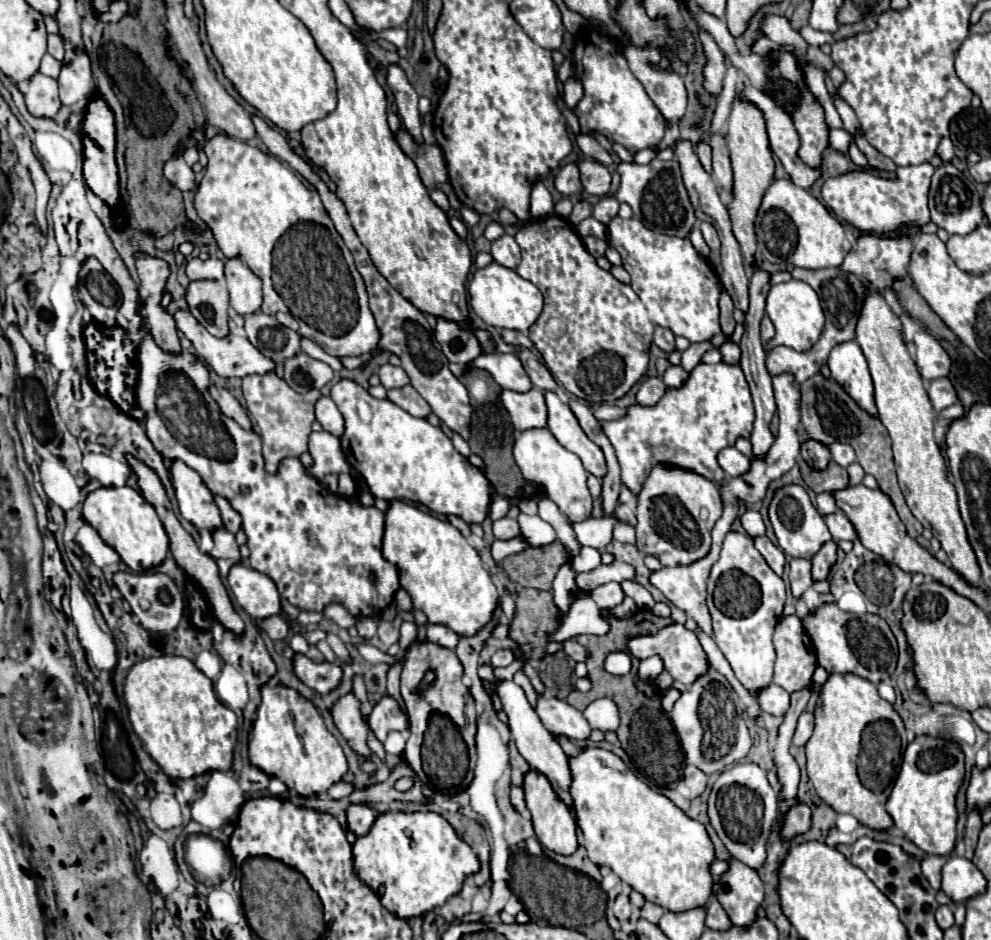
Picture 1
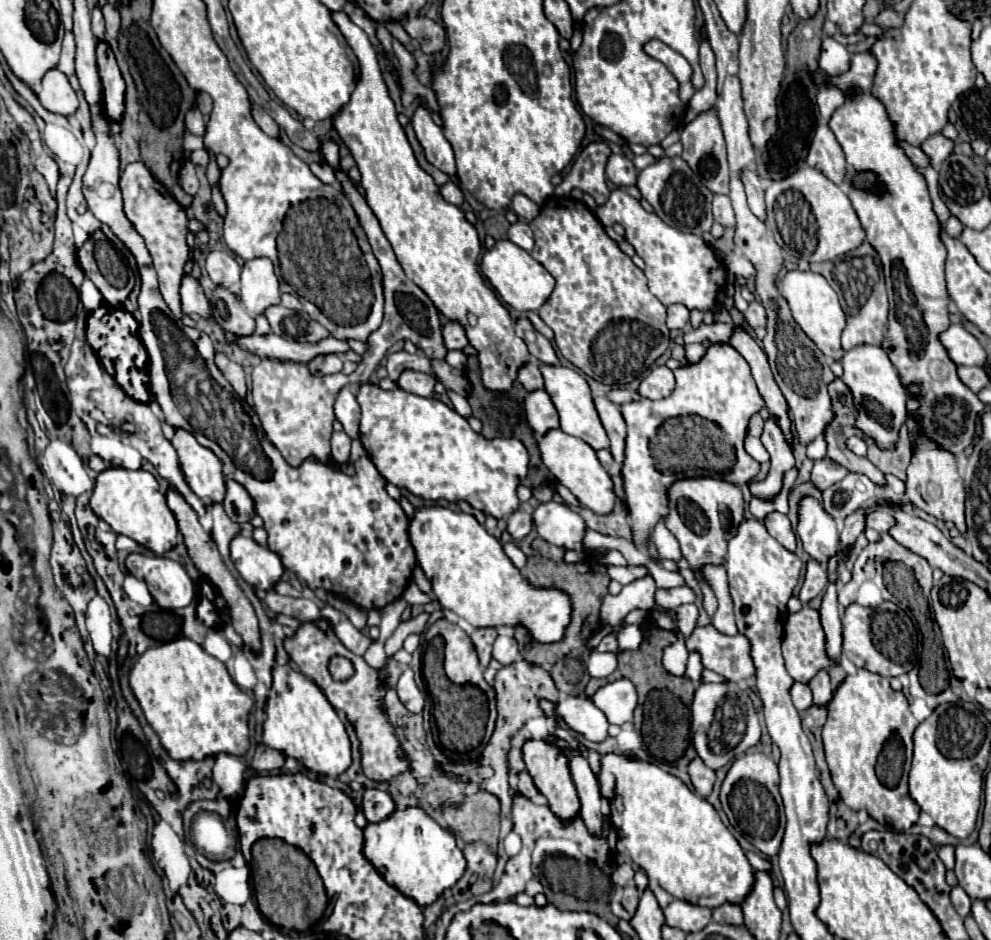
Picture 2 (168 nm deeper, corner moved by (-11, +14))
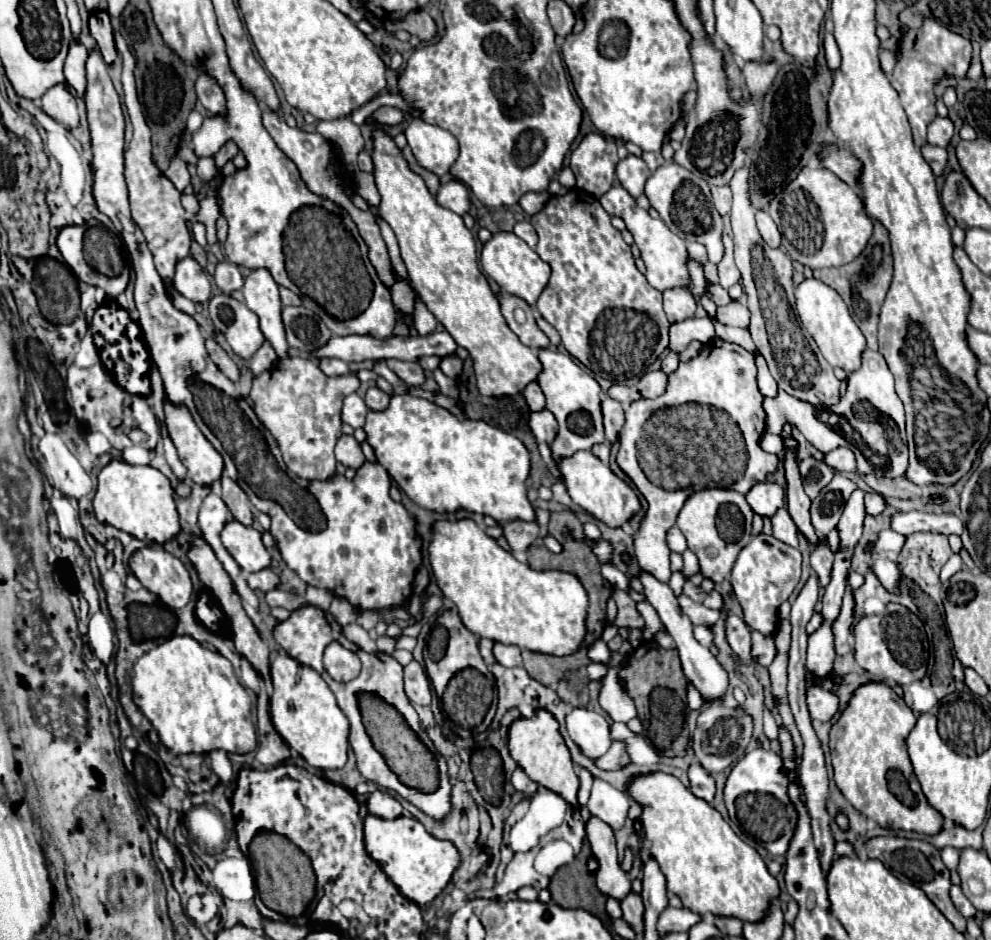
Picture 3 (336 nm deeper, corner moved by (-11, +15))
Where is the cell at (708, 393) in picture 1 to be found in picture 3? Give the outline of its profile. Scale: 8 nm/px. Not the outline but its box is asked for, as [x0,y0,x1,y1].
[617,337,779,583]

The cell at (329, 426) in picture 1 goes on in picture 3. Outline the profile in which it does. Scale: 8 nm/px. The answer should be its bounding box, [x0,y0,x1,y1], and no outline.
[341,393,367,429]

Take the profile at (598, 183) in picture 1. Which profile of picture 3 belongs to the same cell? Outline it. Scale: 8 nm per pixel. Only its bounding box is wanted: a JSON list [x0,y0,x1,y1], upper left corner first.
[615,155,651,197]

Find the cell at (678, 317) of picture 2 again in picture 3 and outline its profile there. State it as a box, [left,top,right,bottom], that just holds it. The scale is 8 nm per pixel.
[663,289,697,323]

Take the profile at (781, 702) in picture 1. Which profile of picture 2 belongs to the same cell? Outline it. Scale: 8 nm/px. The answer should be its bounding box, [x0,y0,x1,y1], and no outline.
[791,682,813,712]

